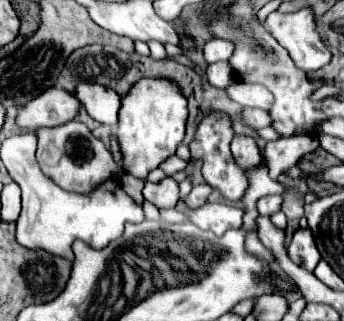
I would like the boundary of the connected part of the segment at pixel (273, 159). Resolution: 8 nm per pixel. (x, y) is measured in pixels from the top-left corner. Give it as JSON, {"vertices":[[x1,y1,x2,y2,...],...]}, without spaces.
{"vertices":[[311,135,271,141,265,149,265,159,267,159,267,167,271,169,271,177,277,179,291,165,297,165,305,153,315,151,317,145,319,145,317,137,311,137]]}

